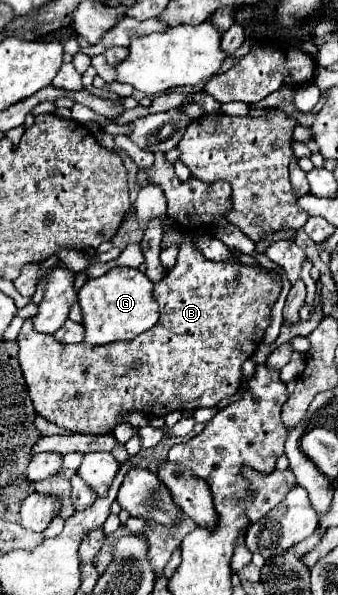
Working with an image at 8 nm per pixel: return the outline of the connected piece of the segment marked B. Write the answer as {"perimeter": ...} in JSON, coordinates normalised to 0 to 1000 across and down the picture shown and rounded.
{"perimeter":[[[544,392],[544,405],[533,412],[521,445],[485,462],[485,469],[462,472],[456,486],[450,486],[456,506],[473,516],[473,536],[450,553],[408,563],[402,570],[391,570],[379,576],[320,576],[320,580],[296,580],[296,583],[260,583],[254,576],[189,580],[189,576],[172,576],[154,563],[107,560],[95,553],[95,543],[71,539],[71,546],[59,553],[59,563],[53,563],[53,580],[59,580],[53,610],[59,610],[59,620],[71,627],[83,661],[95,664],[95,681],[101,681],[107,694],[118,701],[130,701],[136,708],[166,711],[172,718],[183,718],[183,721],[195,721],[207,728],[254,728],[254,731],[320,731],[320,728],[331,728],[337,718],[355,711],[361,697],[373,697],[373,694],[420,694],[438,704],[450,704],[450,701],[491,701],[509,691],[574,691],[574,687],[592,687],[592,684],[639,684],[663,667],[680,667],[680,664],[692,664],[704,657],[710,634],[716,634],[710,617],[716,617],[722,603],[746,600],[746,593],[763,587],[763,576],[775,573],[781,553],[793,550],[793,539],[799,539],[799,519],[817,509],[817,503],[828,496],[828,486],[834,486],[834,459],[822,452],[781,452],[781,449],[716,445],[716,442],[627,442],[574,412],[568,395]]]}

